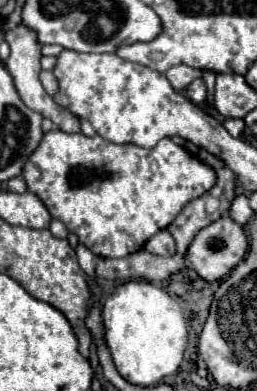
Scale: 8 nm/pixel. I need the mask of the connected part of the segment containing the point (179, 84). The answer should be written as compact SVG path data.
M180 64L180 66L172 66L172 68L166 72L168 82L170 82L172 88L178 90L178 92L184 92L184 90L188 88L188 84L190 84L192 80L200 78L200 76L202 76L200 70L190 68L190 66L184 66L184 64Z

